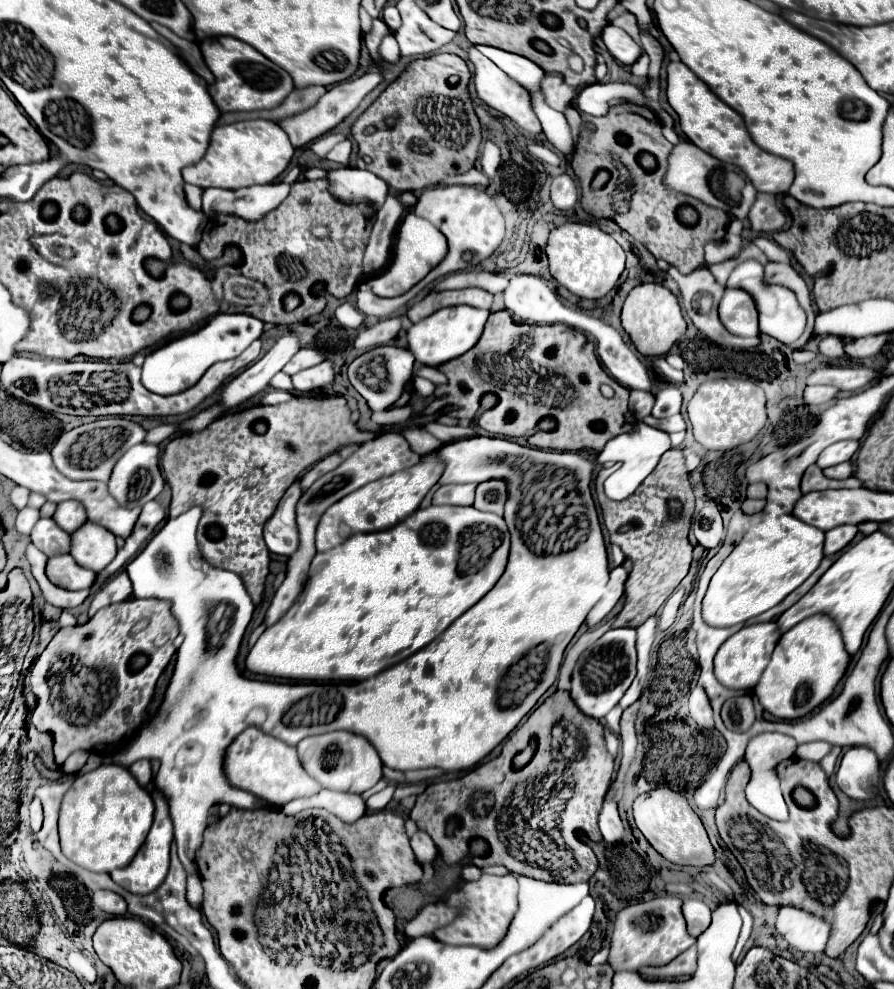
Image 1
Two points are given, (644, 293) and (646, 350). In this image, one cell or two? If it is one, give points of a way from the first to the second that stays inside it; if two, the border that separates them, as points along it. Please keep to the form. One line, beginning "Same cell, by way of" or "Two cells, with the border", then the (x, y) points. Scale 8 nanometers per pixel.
Same cell, by way of (646, 322)

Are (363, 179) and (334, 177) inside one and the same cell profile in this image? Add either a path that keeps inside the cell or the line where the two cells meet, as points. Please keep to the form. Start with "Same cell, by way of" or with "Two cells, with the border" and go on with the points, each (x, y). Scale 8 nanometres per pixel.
Same cell, by way of (349, 179)

